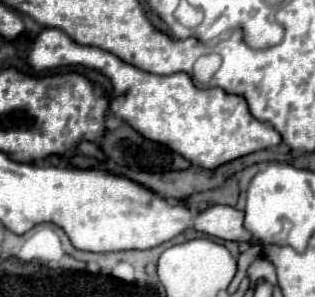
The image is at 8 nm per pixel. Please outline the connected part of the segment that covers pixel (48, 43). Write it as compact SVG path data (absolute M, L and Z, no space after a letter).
M43 29L33 45L29 45L29 65L35 71L57 69L65 65L79 63L89 69L103 71L113 83L113 101L111 113L125 119L133 129L143 137L163 143L175 153L183 155L187 161L203 165L205 169L217 169L229 161L245 157L249 153L277 147L283 143L283 137L267 123L257 121L247 105L243 95L227 93L219 87L215 89L197 89L189 75L155 75L143 69L137 69L117 55L75 43L61 29Z

